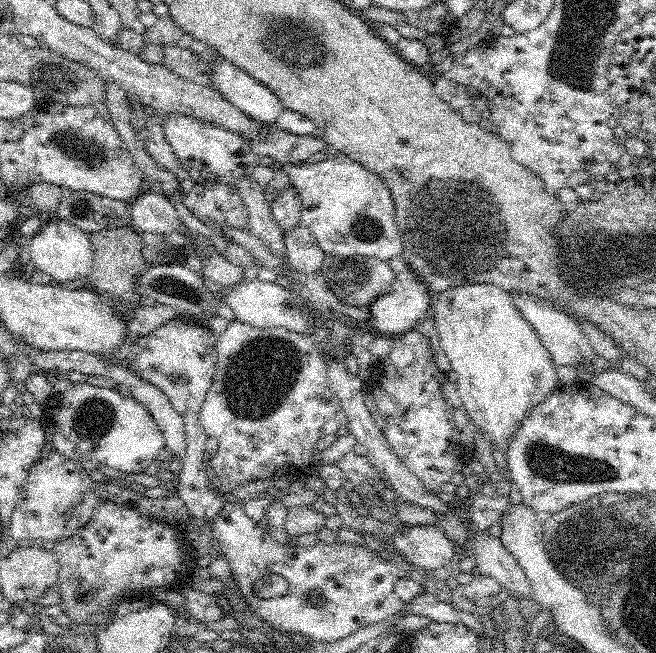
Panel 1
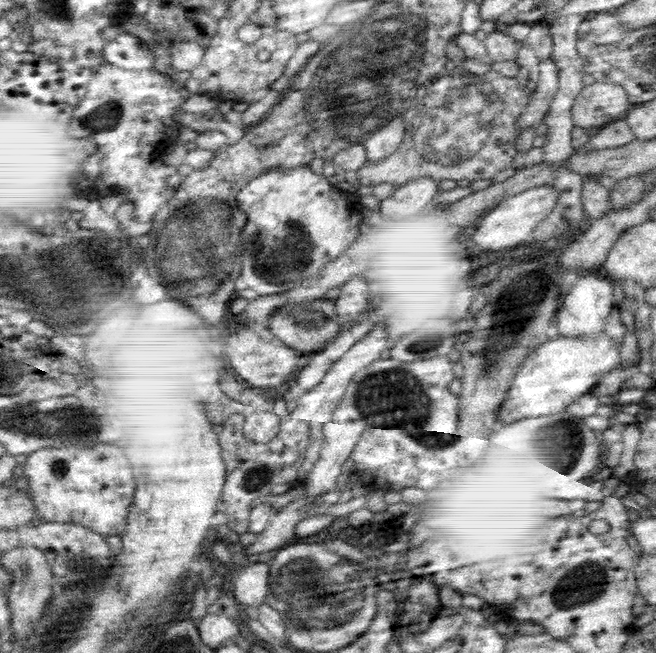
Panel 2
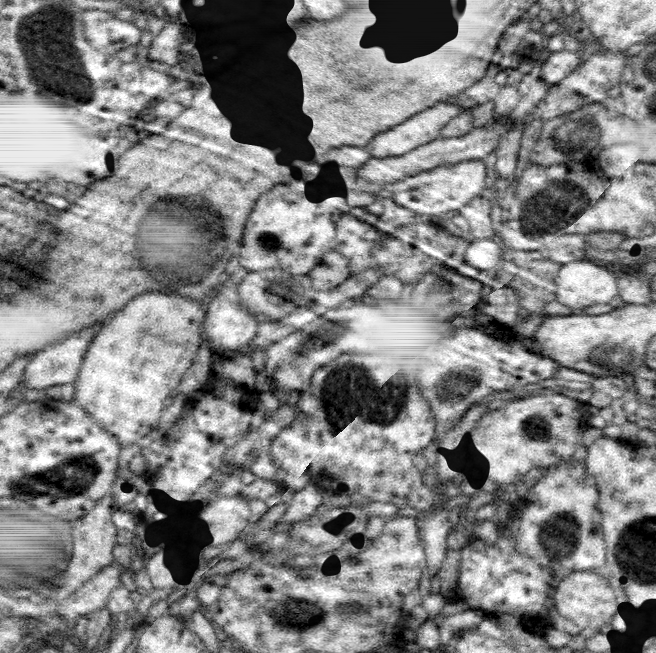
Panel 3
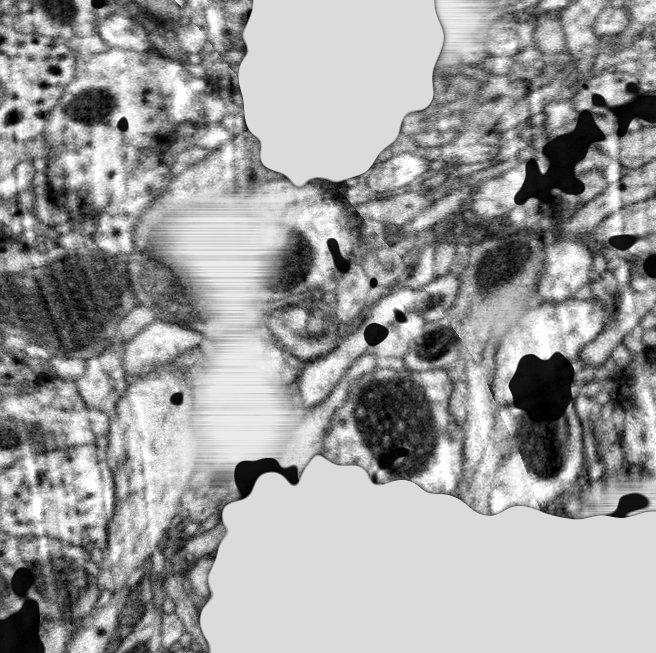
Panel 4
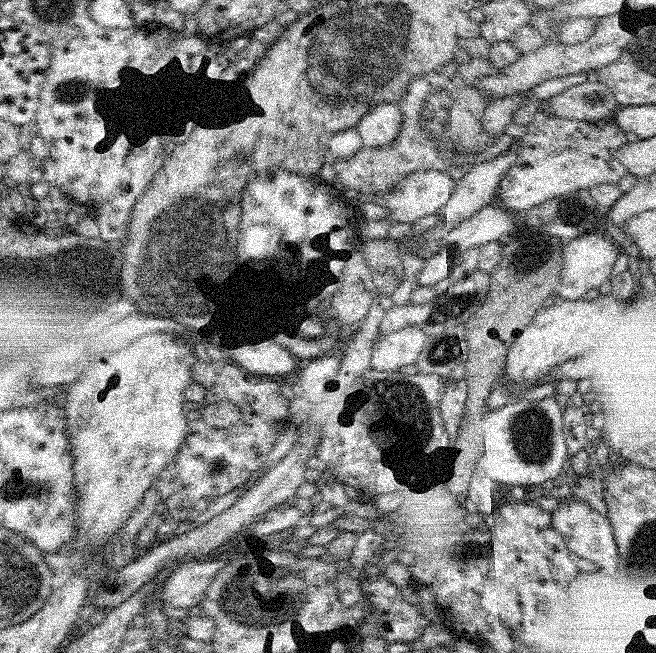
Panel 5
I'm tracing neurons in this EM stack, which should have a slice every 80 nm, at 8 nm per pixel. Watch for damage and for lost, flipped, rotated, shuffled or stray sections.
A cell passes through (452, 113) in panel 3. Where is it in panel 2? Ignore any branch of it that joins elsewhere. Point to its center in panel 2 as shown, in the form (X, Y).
(386, 142)

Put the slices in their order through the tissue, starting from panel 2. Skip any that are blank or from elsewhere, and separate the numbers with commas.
2, 4, 5, 1, 3

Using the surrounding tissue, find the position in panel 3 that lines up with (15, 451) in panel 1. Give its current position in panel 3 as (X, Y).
(613, 464)

